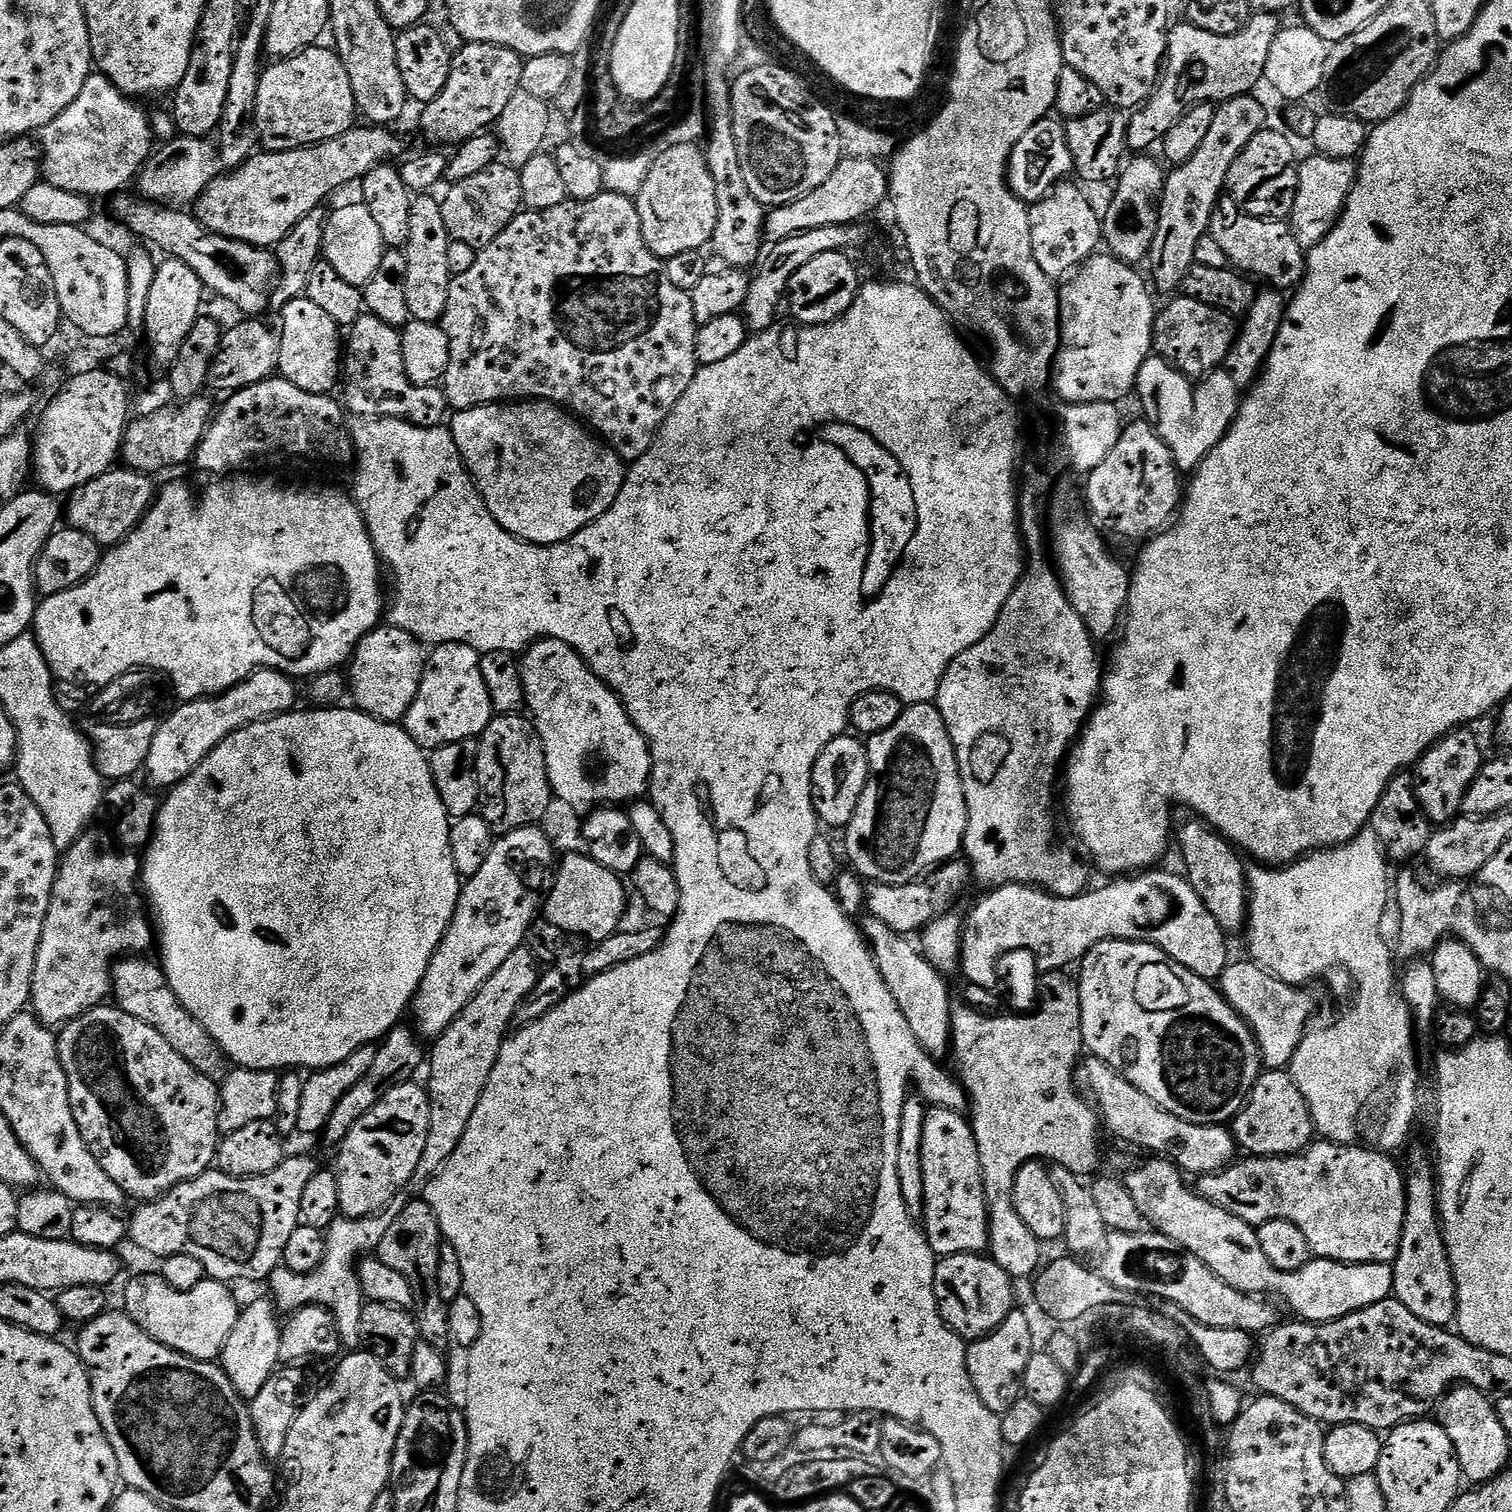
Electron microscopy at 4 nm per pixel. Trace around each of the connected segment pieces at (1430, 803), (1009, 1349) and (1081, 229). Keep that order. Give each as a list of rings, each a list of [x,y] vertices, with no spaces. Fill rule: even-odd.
[[[1461,726],[1453,732],[1441,736],[1435,744],[1431,744],[1414,765],[1414,783],[1416,797],[1426,818],[1433,825],[1451,824],[1461,815],[1466,798],[1466,790],[1478,778],[1480,767],[1484,764],[1486,753],[1480,749],[1476,736],[1467,727]]]
[[[1020,1310],[1012,1311],[1003,1320],[994,1334],[983,1336],[980,1340],[971,1341],[967,1345],[967,1350],[966,1366],[970,1374],[970,1382],[974,1386],[978,1398],[982,1398],[982,1402],[991,1412],[1002,1414],[1006,1410],[1010,1410],[1010,1406],[1014,1406],[1014,1402],[1021,1399],[1024,1390],[1026,1362],[1030,1362],[1034,1351],[1034,1345],[1032,1345],[1032,1324],[1028,1321],[1027,1314],[1020,1312]]]
[[[1068,183],[1056,184],[1047,196],[1036,201],[1028,210],[1030,246],[1034,246],[1034,262],[1042,266],[1042,274],[1046,274],[1053,282],[1071,277],[1081,264],[1097,255],[1102,244],[1101,213],[1098,208],[1096,212],[1095,206],[1084,197],[1085,189],[1079,183]]]

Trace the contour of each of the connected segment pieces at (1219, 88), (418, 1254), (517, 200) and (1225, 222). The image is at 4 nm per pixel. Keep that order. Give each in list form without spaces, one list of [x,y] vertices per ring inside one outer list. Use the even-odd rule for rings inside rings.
[[[1256,12],[1248,25],[1238,34],[1210,34],[1210,30],[1202,30],[1195,22],[1188,24],[1173,23],[1168,29],[1168,45],[1164,51],[1164,63],[1160,70],[1160,79],[1156,82],[1156,89],[1150,94],[1145,104],[1141,104],[1128,117],[1128,145],[1133,153],[1144,154],[1161,143],[1174,126],[1197,104],[1211,104],[1219,106],[1230,98],[1247,96],[1255,93],[1256,87],[1261,86],[1266,70],[1266,60],[1269,57],[1270,46],[1278,38],[1282,29],[1281,17],[1274,12]]]
[[[412,1198],[402,1210],[402,1214],[394,1218],[390,1230],[386,1230],[386,1235],[374,1252],[382,1262],[386,1262],[386,1266],[398,1270],[398,1274],[402,1274],[406,1282],[410,1282],[410,1290],[414,1290],[412,1308],[419,1339],[425,1344],[444,1350],[447,1349],[447,1344],[450,1344],[452,1335],[448,1317],[449,1301],[444,1300],[442,1294],[438,1294],[441,1243],[440,1227],[434,1210],[423,1198]]]
[[[497,162],[486,166],[486,170],[481,170],[479,174],[473,174],[471,178],[462,178],[451,185],[445,196],[442,196],[442,219],[446,222],[446,230],[453,240],[466,242],[466,246],[474,249],[485,248],[510,226],[510,222],[522,210],[522,178],[520,170],[513,168],[507,162]]]
[[[1221,198],[1216,204],[1208,231],[1214,242],[1222,246],[1233,269],[1249,277],[1261,276],[1262,279],[1268,280],[1264,282],[1277,290],[1295,289],[1303,280],[1306,250],[1298,246],[1298,238],[1285,221],[1248,216],[1240,211],[1240,207],[1231,198]]]

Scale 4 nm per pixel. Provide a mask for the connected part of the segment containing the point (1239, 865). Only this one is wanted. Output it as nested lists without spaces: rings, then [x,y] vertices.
[[[1188,819],[1192,820],[1181,828],[1179,825],[1174,832],[1175,843],[1176,840],[1180,843],[1180,856],[1184,859],[1183,875],[1225,934],[1243,933],[1248,922],[1248,874],[1246,864],[1240,861],[1241,853],[1204,820]]]

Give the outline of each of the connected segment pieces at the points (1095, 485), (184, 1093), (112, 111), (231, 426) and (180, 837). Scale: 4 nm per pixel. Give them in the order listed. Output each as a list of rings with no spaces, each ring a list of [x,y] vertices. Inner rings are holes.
[[[1147,419],[1144,420],[1136,420],[1133,424],[1125,423],[1121,427],[1114,450],[1110,450],[1110,454],[1106,454],[1106,458],[1102,458],[1102,462],[1098,462],[1098,466],[1087,473],[1088,485],[1084,488],[1084,496],[1088,499],[1087,515],[1105,533],[1113,532],[1116,536],[1125,536],[1128,540],[1141,539],[1140,541],[1155,536],[1157,532],[1163,532],[1172,523],[1182,503],[1181,469],[1176,467],[1176,459],[1174,454],[1170,454],[1170,446],[1166,446],[1155,427]]]
[[[101,1006],[92,1008],[86,1014],[82,1014],[76,1020],[71,1020],[68,1024],[59,1029],[56,1042],[60,1051],[60,1061],[62,1070],[66,1074],[66,1082],[70,1090],[70,1106],[74,1114],[74,1122],[78,1122],[78,1130],[86,1142],[86,1146],[98,1158],[98,1166],[118,1182],[118,1186],[124,1192],[125,1197],[136,1199],[136,1202],[147,1202],[156,1199],[158,1196],[169,1192],[175,1184],[181,1184],[187,1180],[198,1178],[202,1173],[209,1171],[216,1164],[216,1150],[222,1139],[220,1130],[220,1088],[217,1081],[206,1078],[206,1074],[198,1074],[154,1026],[146,1026],[146,1022],[138,1022],[138,1018],[130,1018],[120,1008],[115,1006]]]
[[[89,76],[82,94],[39,130],[43,183],[89,198],[112,198],[123,193],[154,152],[152,121],[140,104],[118,91],[104,76]]]
[[[273,378],[241,388],[227,398],[229,400],[221,408],[219,405],[213,415],[194,457],[194,464],[209,472],[212,478],[239,473],[255,460],[272,460],[275,456],[321,460],[324,464],[340,464],[353,459],[352,433],[345,409],[341,401],[332,400],[331,395],[307,393],[293,382]]]
[[[316,706],[313,707],[313,712],[281,712],[279,716],[248,724],[242,730],[234,730],[230,738],[218,742],[218,746],[214,746],[214,750],[206,754],[204,761],[163,797],[152,839],[148,841],[142,856],[142,892],[146,897],[147,907],[154,913],[154,924],[158,929],[158,948],[160,944],[159,959],[162,961],[168,984],[174,990],[174,994],[178,994],[178,1002],[182,1002],[188,1013],[198,1018],[198,1022],[202,1022],[202,1026],[211,1034],[214,1042],[218,1042],[229,1061],[242,1068],[253,1068],[259,1072],[305,1070],[304,1068],[319,1070],[341,1064],[346,1058],[350,1058],[350,1054],[354,1054],[354,1050],[363,1048],[365,1044],[383,1041],[384,1037],[401,1023],[400,1015],[403,1012],[407,1013],[415,1001],[416,991],[420,989],[422,978],[430,966],[430,958],[434,958],[458,906],[462,878],[454,866],[454,854],[450,850],[452,820],[438,794],[438,786],[434,786],[432,765],[425,749],[417,746],[414,738],[410,738],[410,734],[399,723],[388,724],[384,720],[375,720],[352,706],[336,707],[340,706]]]

